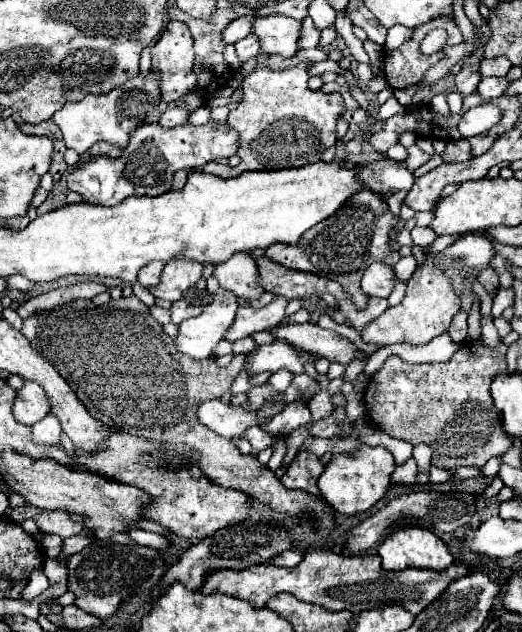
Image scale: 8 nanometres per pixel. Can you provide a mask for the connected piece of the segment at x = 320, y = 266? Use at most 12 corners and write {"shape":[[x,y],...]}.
{"shape":[[354,193],[300,243],[274,243],[280,265],[360,289],[372,263],[396,265],[398,219],[382,195]]}

